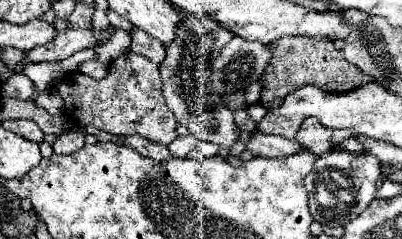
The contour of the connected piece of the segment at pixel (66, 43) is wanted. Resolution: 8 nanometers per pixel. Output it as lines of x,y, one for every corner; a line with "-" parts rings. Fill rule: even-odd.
109,25
105,31
93,31
93,29
71,29
71,31
59,31
53,41
35,47
33,51
27,51
25,63
31,61
63,61
71,57
77,51
103,45
111,39
111,35
117,31
117,27

